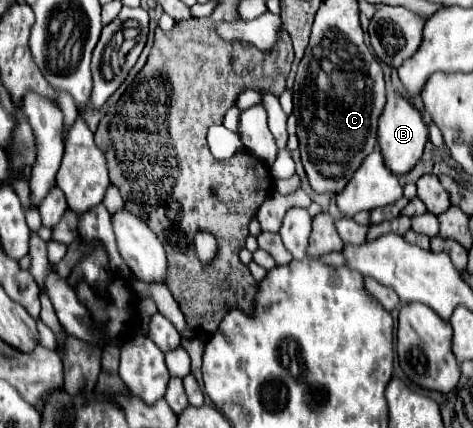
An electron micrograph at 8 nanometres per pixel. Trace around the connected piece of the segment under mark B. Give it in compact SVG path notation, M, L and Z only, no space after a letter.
M393 89L387 91L387 105L379 117L379 145L381 153L385 157L385 165L395 173L395 175L405 175L409 173L415 163L421 159L425 143L427 143L427 127L421 119L421 113L399 93Z

